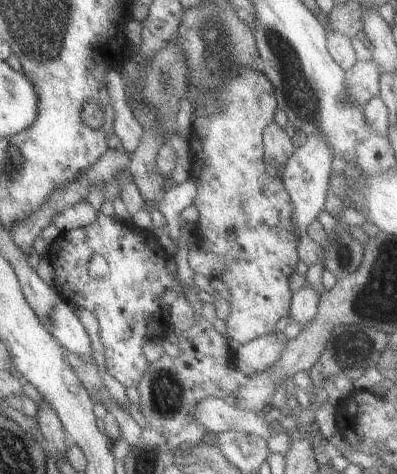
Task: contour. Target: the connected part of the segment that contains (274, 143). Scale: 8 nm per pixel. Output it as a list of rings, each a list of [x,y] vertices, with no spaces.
[[[272,121],[264,127],[261,139],[264,161],[280,171],[288,161],[288,157],[292,155],[292,151],[294,151],[290,137],[286,135],[282,127],[278,127]]]

